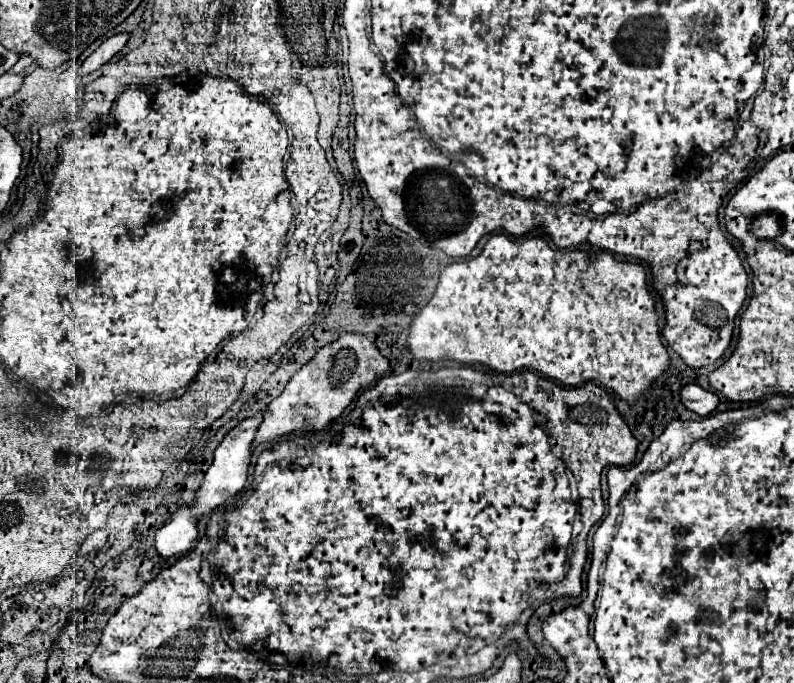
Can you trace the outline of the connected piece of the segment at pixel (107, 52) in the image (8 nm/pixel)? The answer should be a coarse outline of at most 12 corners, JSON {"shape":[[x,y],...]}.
{"shape":[[114,34],[94,50],[80,70],[90,74],[116,56],[128,34]]}

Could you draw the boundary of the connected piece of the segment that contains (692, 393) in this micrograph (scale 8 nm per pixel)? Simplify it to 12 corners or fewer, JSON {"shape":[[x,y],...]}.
{"shape":[[688,384],[682,402],[688,410],[708,416],[718,406],[718,396]]}

